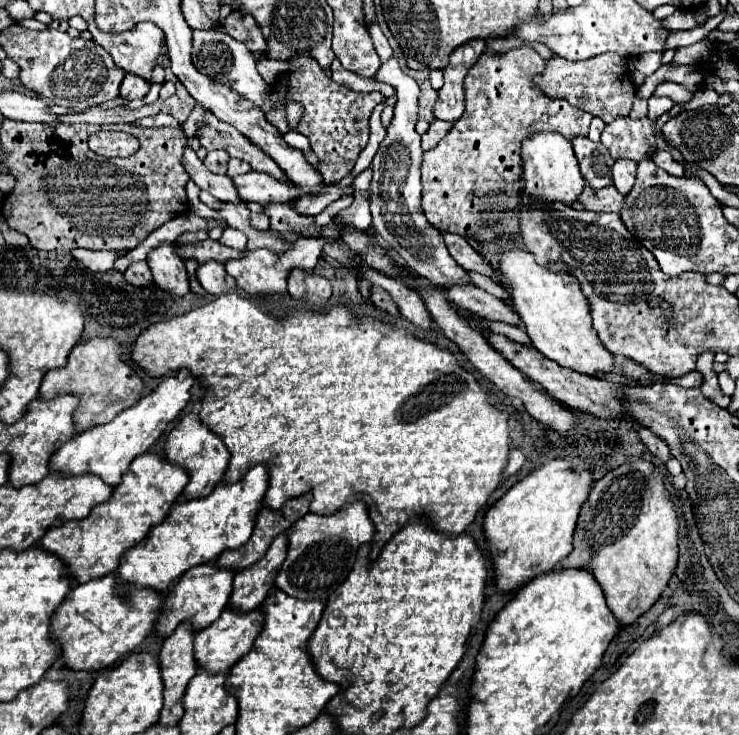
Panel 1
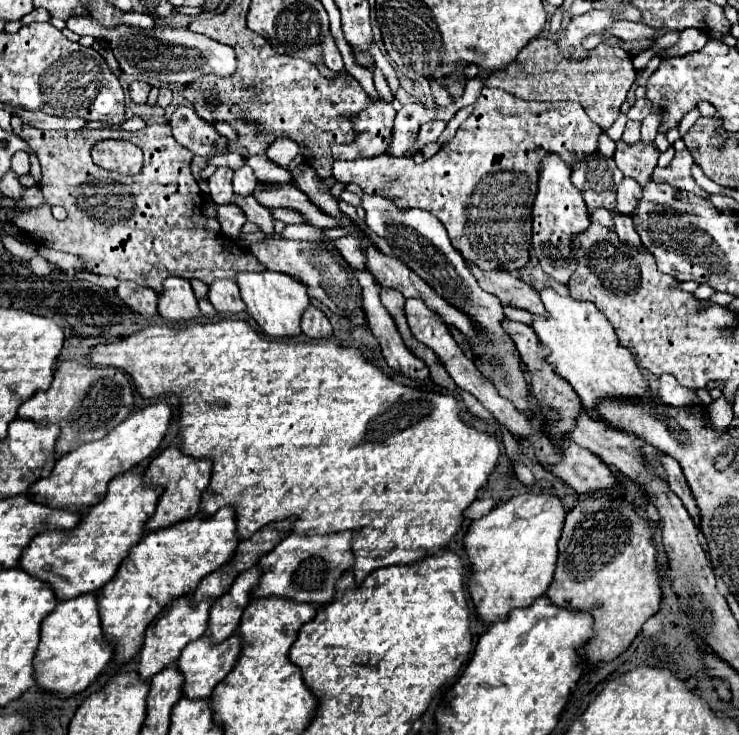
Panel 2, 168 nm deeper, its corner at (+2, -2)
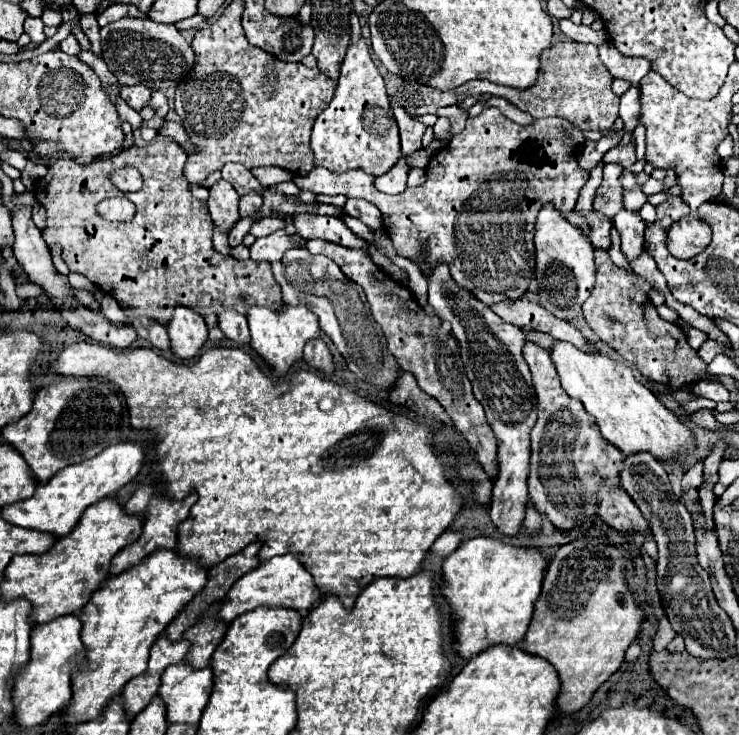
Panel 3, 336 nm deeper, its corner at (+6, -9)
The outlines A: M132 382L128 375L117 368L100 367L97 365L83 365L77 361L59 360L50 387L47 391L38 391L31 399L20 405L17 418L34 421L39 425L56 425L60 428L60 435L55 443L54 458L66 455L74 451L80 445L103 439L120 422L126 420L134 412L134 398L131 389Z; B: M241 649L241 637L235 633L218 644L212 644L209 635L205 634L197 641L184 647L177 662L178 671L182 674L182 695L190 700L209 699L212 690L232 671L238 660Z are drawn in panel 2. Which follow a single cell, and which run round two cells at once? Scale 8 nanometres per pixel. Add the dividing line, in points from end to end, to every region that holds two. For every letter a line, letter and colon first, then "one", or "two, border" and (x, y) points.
A: one
B: one

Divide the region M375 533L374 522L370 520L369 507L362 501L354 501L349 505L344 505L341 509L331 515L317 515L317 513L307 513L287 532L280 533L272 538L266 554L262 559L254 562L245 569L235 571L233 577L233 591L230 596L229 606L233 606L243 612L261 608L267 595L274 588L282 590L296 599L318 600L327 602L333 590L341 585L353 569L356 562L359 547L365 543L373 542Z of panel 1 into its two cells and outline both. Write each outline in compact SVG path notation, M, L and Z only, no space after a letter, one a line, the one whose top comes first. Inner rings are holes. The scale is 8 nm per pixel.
M362 501L344 505L331 515L307 513L287 531L287 555L276 577L275 588L296 599L327 602L353 569L359 547L373 542L374 533L369 507Z
M287 532L272 538L266 554L245 569L235 571L229 606L243 612L261 608L267 595L275 588L276 577L288 550Z

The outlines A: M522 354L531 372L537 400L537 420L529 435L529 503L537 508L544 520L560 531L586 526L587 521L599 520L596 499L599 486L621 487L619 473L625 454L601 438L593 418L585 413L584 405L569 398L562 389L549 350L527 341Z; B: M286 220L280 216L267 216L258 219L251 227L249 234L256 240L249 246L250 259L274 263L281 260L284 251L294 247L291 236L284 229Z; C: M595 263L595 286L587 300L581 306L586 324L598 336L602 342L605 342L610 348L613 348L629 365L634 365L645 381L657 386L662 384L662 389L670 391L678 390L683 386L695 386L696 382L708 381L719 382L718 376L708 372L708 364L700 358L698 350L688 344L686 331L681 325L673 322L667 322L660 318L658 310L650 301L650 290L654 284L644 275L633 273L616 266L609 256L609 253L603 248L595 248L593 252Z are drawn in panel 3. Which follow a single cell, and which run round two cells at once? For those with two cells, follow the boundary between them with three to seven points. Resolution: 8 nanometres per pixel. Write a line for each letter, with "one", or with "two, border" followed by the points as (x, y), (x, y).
A: one
B: two, border (283, 229), (276, 229), (256, 238)
C: one

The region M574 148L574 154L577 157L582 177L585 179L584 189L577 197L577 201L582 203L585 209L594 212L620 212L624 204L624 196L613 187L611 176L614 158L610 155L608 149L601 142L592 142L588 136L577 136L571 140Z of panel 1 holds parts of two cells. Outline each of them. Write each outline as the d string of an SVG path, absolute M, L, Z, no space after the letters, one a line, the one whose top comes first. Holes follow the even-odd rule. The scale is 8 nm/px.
M577 136L571 140L582 177L594 189L613 184L611 170L614 158L601 142L592 142L588 136Z
M585 182L582 193L577 197L585 209L594 212L620 212L624 204L624 196L613 184L600 189L594 189L589 182Z

